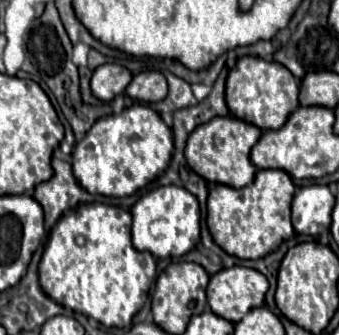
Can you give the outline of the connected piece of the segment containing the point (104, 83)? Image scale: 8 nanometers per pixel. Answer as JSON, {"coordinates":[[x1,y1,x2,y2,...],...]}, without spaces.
{"coordinates":[[117,63,99,65,91,77,91,91,101,101,111,101,115,95,123,93,129,81,133,79,131,71]]}

